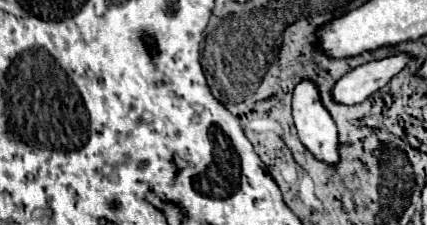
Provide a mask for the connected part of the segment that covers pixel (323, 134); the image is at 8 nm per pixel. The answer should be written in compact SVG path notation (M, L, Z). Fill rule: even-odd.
M301 82L293 94L293 120L301 144L327 166L339 164L337 128L323 108L313 82Z

